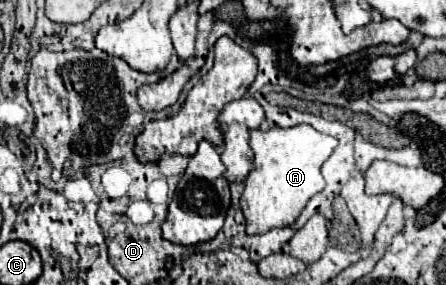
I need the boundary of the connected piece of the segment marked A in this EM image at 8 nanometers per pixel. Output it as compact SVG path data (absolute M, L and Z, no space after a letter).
M308 124L294 128L250 130L250 148L254 152L254 170L246 178L240 206L246 218L248 234L264 234L272 228L292 226L308 200L324 188L320 166L338 146L338 140L314 130Z

